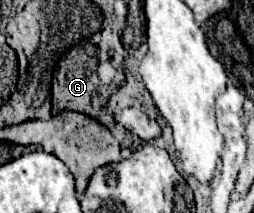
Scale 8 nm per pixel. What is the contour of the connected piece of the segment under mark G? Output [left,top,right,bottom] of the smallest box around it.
[51,43,133,147]

